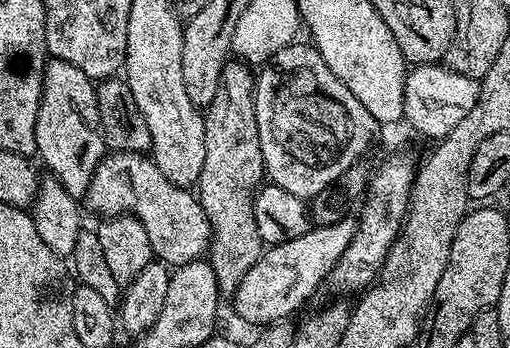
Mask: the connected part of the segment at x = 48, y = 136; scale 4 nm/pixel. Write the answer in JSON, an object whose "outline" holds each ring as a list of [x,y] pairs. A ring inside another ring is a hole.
{"outline":[[[51,58],[46,64],[42,101],[36,121],[36,155],[41,166],[58,179],[75,197],[85,196],[92,177],[108,154],[100,125],[100,105],[95,80],[89,79],[76,65]]]}

